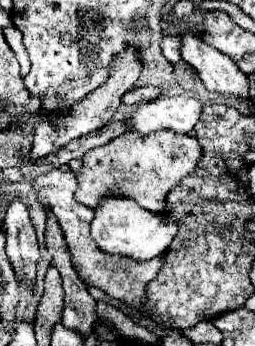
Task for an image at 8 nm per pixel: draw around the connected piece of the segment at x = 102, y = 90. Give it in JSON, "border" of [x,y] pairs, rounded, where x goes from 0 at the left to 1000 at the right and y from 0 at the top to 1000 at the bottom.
{"border":[[[502,136],[494,147],[478,147],[478,159],[455,159],[447,182],[431,182],[431,223],[400,251],[384,251],[384,263],[361,263],[353,275],[337,275],[337,286],[322,286],[322,298],[298,298],[251,344],[212,344],[212,350],[165,344],[149,355],[149,367],[133,379],[133,419],[110,448],[110,465],[141,471],[188,448],[227,442],[259,413],[275,413],[275,402],[306,402],[314,390],[345,390],[353,379],[400,373],[447,338],[447,327],[471,303],[471,280],[494,263],[525,257],[525,246],[549,223],[549,205],[557,205],[557,182],[541,171],[541,147]]]}

